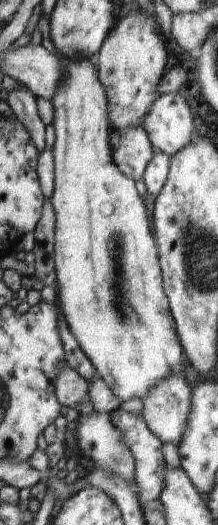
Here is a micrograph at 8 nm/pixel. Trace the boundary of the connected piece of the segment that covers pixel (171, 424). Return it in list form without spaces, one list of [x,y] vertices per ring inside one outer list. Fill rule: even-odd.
[[[172,375],[157,382],[143,398],[141,417],[163,442],[179,446],[190,412],[191,388],[183,376]]]

